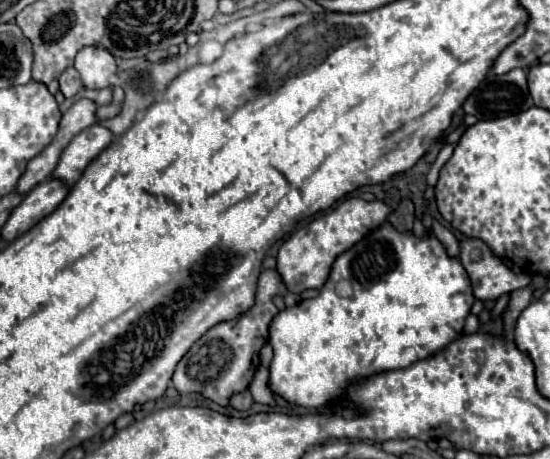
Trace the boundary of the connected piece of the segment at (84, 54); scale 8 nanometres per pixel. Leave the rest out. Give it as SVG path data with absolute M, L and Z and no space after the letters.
M85 47L75 57L75 69L87 89L109 87L109 79L115 75L115 57L101 47Z

